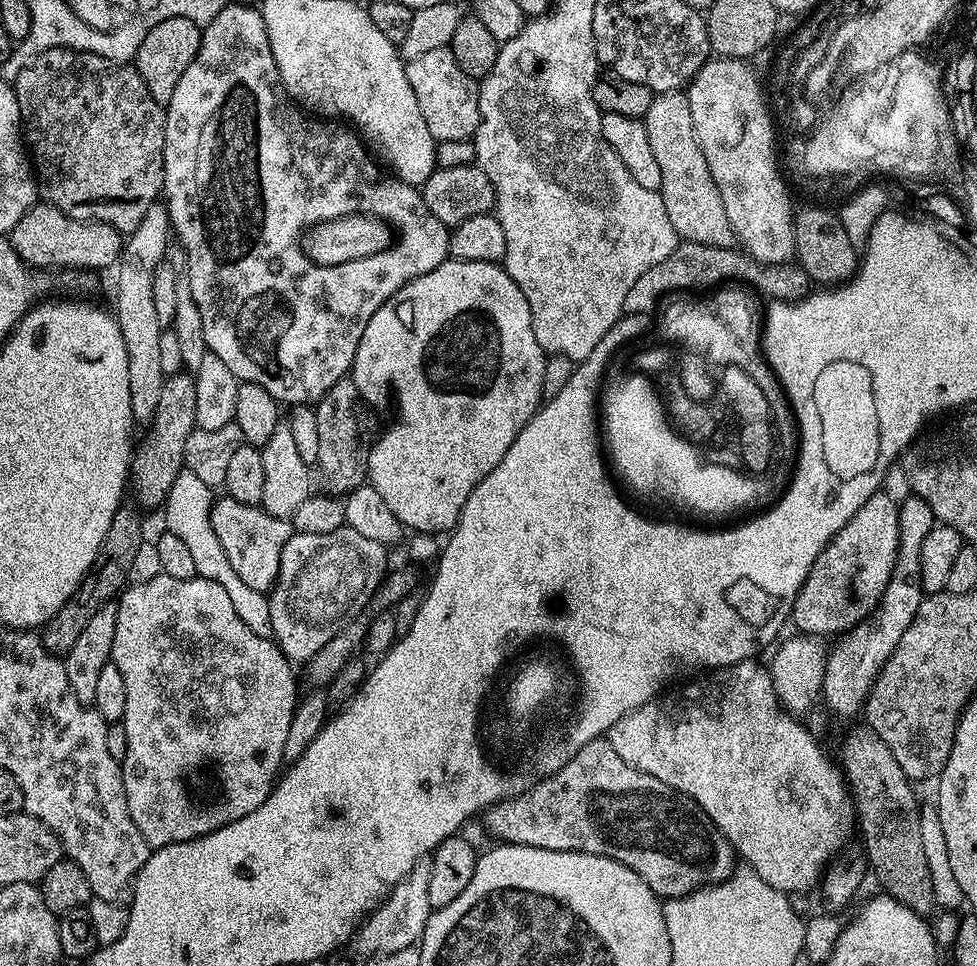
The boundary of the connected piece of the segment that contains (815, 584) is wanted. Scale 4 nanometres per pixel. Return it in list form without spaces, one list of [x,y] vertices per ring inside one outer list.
[[[875,492],[854,518],[832,536],[796,595],[790,620],[793,625],[796,623],[797,633],[813,638],[836,638],[876,611],[876,603],[882,598],[894,570],[899,513],[898,505],[886,494]]]

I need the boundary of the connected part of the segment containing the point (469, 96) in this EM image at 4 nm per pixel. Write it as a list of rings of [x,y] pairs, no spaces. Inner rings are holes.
[[[451,47],[430,50],[404,65],[410,90],[418,98],[418,110],[422,110],[422,119],[430,134],[437,142],[451,142],[454,138],[470,140],[475,137],[480,125],[480,86],[477,77],[466,74],[458,66]]]

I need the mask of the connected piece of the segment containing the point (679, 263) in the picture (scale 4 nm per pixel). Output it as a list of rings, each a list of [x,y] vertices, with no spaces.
[[[680,242],[670,254],[670,258],[662,258],[658,266],[650,266],[634,286],[626,293],[624,311],[628,314],[649,314],[657,311],[656,303],[663,296],[671,297],[673,294],[684,294],[687,288],[700,288],[696,290],[712,290],[717,286],[735,282],[740,286],[762,288],[765,292],[772,292],[773,296],[796,297],[804,293],[805,283],[808,280],[806,270],[799,263],[787,264],[763,264],[749,256],[739,247],[719,248],[718,246],[706,246],[698,242]]]

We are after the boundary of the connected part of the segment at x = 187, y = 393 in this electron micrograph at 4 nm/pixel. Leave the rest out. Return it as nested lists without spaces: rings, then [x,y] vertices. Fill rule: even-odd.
[[[187,371],[175,372],[164,381],[162,394],[158,398],[158,410],[154,410],[154,418],[147,429],[148,437],[141,444],[139,441],[130,465],[130,492],[136,495],[135,503],[141,509],[159,509],[167,500],[178,474],[185,471],[186,438],[190,438],[197,428],[194,414],[197,394],[195,375]]]

